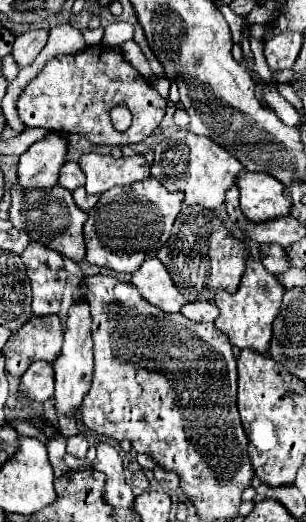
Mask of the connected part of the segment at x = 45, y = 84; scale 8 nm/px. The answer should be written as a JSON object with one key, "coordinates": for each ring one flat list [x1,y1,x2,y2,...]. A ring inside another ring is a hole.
{"coordinates":[[86,48,80,54,72,56,58,56,46,62,46,66,40,70,40,74,22,90,17,102,17,111,20,120,26,126,34,128,46,128,46,130,62,130,62,132,74,132,86,136,92,144,98,146,124,146,124,144,134,144,146,140,162,122,166,110,166,100,152,90,152,86,138,76,138,72,128,64,118,48],[118,104,124,104,132,112,132,126,126,132,116,132,112,122,110,122,110,110]]}

